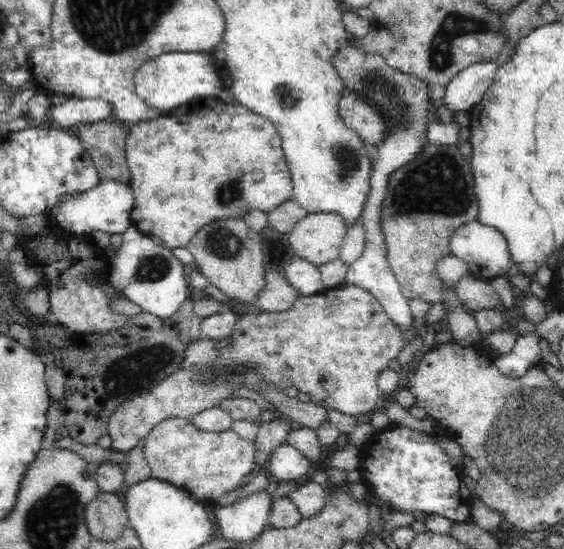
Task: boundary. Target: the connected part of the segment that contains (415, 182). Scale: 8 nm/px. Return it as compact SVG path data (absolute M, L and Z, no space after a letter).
M426 143L415 157L392 170L392 174L388 174L388 186L380 207L379 225L388 268L395 276L406 300L423 300L431 305L442 300L442 286L435 266L441 256L450 255L449 242L456 229L477 220L478 201L474 188L471 163L459 151L458 145Z

